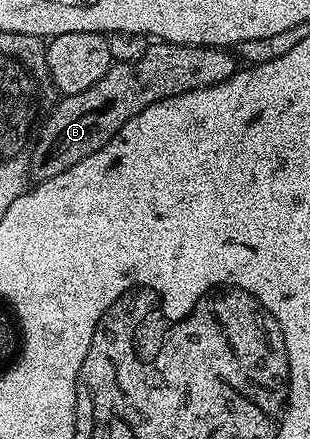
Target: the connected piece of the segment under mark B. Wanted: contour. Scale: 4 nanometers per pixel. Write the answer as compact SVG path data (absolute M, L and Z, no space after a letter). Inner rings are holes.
M151 44L150 49L144 51L144 55L140 55L140 59L119 61L111 65L108 75L104 75L104 79L100 79L100 83L92 83L92 87L88 87L88 91L80 91L71 97L63 96L55 104L54 110L42 122L42 128L36 134L34 151L30 154L30 177L35 182L55 177L60 171L80 163L80 159L105 147L122 130L124 123L128 123L128 119L132 119L140 111L144 111L144 107L168 99L172 95L180 95L188 91L212 87L216 83L224 83L233 73L237 73L239 68L239 58L226 47Z

